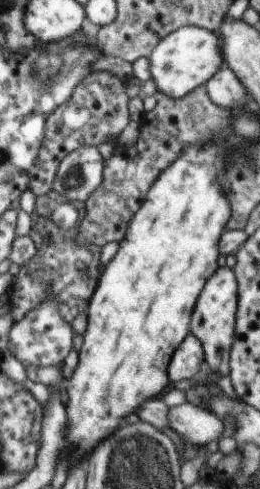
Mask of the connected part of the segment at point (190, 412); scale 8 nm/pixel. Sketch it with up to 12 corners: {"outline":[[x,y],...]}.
{"outline":[[188,401],[169,407],[167,425],[193,448],[212,449],[224,429]]}

